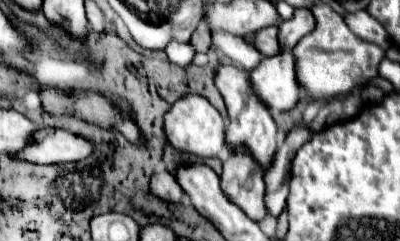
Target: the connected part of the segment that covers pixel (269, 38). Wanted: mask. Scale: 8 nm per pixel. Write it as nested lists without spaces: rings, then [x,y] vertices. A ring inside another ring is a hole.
[[[269,26],[265,30],[255,32],[253,36],[253,46],[257,46],[257,50],[261,50],[265,56],[273,56],[279,52],[279,44],[277,44],[277,26]]]

